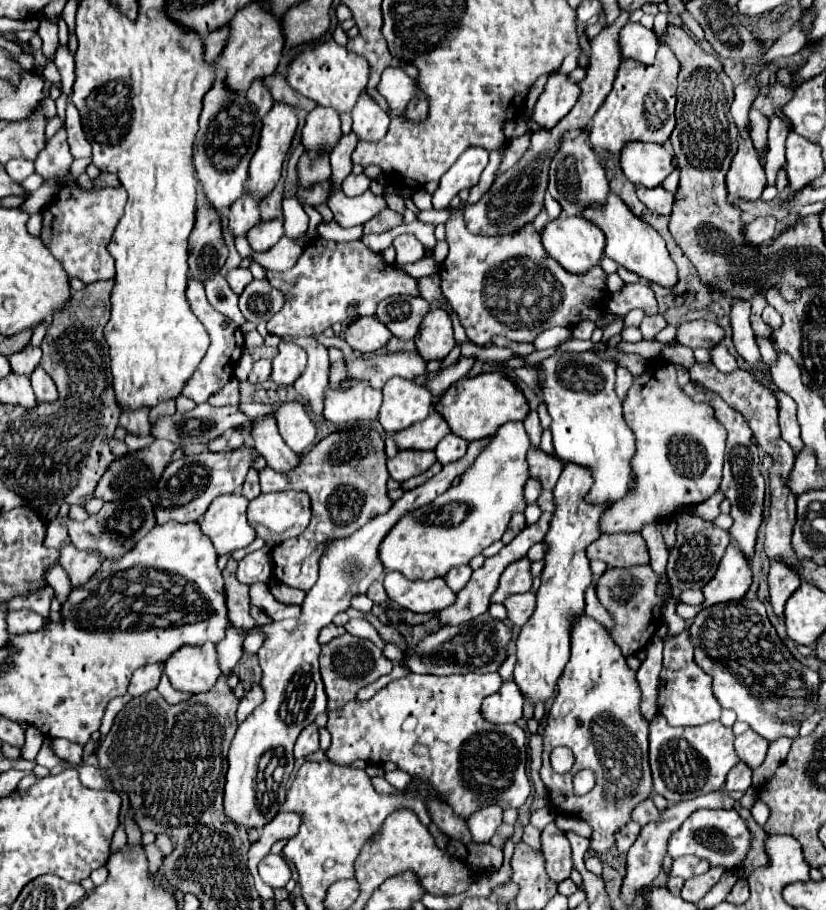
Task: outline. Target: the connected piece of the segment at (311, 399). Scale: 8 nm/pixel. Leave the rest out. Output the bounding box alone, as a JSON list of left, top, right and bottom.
[289,338,331,418]

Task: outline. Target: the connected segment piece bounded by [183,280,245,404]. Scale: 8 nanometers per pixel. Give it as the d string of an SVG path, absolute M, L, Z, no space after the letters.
M189 280L189 286L187 286L187 300L189 300L189 306L193 310L193 314L197 316L197 320L205 326L209 338L211 338L211 344L209 344L209 350L207 354L203 356L199 368L195 370L195 374L189 378L189 382L185 384L183 388L183 396L195 400L197 404L205 402L211 394L219 392L231 378L233 378L233 372L235 372L235 366L243 354L243 346L245 346L245 340L243 340L243 332L229 320L225 318L223 314L219 314L209 302L207 302L207 296L205 296L205 288L201 282L197 280Z

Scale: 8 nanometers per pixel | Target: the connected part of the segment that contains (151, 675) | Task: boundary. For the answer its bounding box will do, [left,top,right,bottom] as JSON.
[129,664,161,698]

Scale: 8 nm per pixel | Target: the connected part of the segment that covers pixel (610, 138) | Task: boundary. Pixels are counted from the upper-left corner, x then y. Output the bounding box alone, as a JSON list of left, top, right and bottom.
[589,42,679,154]

